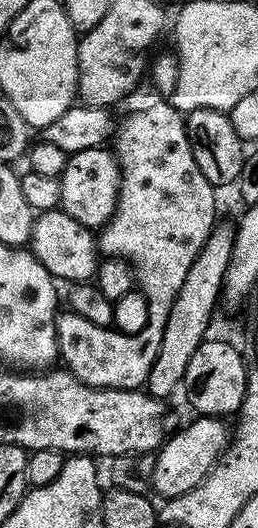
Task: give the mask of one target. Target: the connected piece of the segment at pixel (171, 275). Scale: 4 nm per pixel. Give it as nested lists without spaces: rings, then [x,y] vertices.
[[[161,102],[164,104],[151,104],[144,112],[135,112],[132,116],[127,116],[124,120],[120,119],[117,124],[117,131],[113,136],[113,151],[116,160],[119,161],[119,201],[115,207],[115,213],[111,215],[109,223],[104,224],[97,236],[97,243],[100,253],[104,257],[120,256],[122,260],[127,261],[135,270],[138,291],[142,292],[143,297],[149,302],[149,322],[145,322],[145,330],[137,334],[122,335],[115,331],[114,327],[102,328],[89,318],[81,318],[81,314],[70,310],[63,310],[55,317],[57,326],[57,342],[59,343],[59,360],[64,364],[66,371],[71,372],[82,384],[88,384],[90,388],[134,388],[142,389],[149,378],[149,370],[153,370],[153,362],[157,362],[157,349],[161,347],[161,338],[165,334],[165,321],[169,318],[169,310],[173,307],[173,302],[177,302],[177,294],[181,290],[181,285],[185,283],[185,274],[189,274],[189,266],[193,266],[193,258],[201,254],[201,246],[205,246],[205,238],[215,229],[217,217],[215,217],[215,195],[217,189],[215,185],[210,184],[201,174],[197,166],[197,161],[193,159],[193,150],[189,150],[189,134],[187,133],[187,121],[184,113],[180,112],[174,104],[170,102]]]

